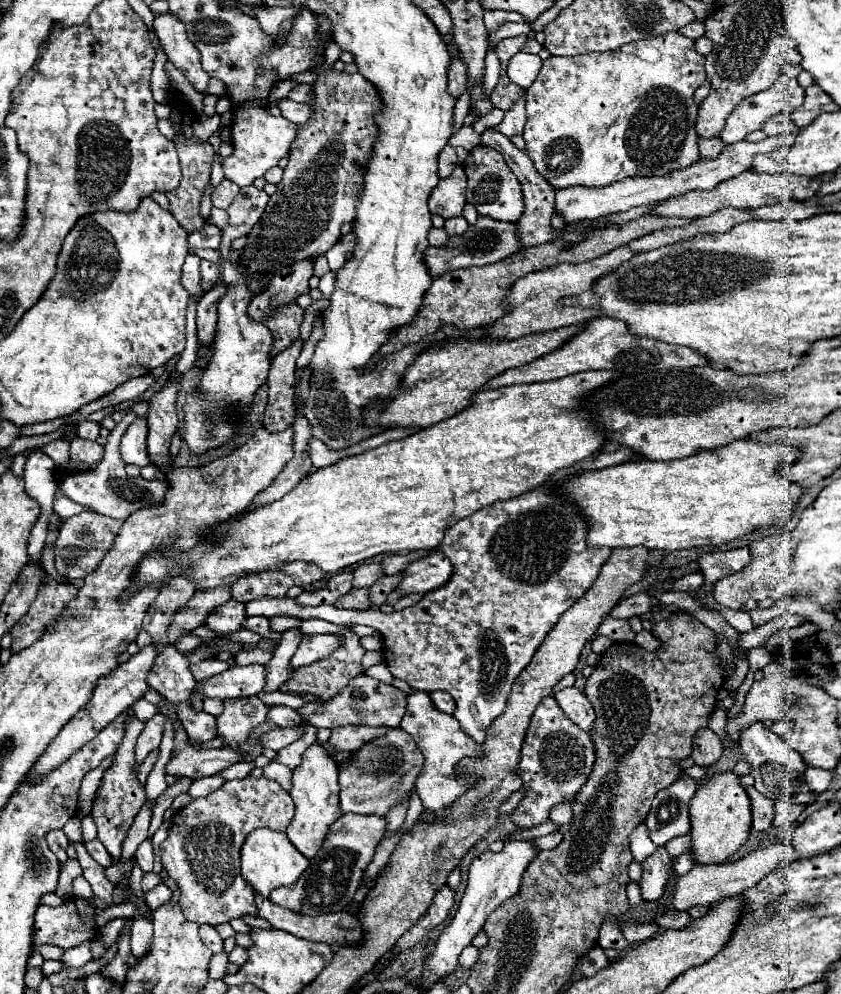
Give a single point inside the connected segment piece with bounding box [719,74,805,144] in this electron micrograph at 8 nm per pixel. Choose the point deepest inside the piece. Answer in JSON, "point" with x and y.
{"point":[785,95]}

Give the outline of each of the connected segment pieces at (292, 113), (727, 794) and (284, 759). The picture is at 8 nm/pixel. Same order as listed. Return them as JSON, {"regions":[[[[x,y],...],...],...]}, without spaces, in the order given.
{"regions":[[[[281,100],[279,108],[281,108],[281,114],[295,124],[311,122],[313,110],[311,110],[309,104],[299,104],[299,102],[293,102],[293,100]]],[[[733,772],[717,774],[703,780],[689,804],[691,814],[691,856],[695,864],[723,864],[727,862],[749,838],[751,808],[739,776]]],[[[313,726],[307,734],[303,734],[299,740],[295,740],[291,746],[279,750],[273,760],[275,760],[275,762],[281,762],[281,764],[285,764],[285,766],[289,766],[289,768],[299,766],[301,754],[307,750],[307,746],[311,746],[311,744],[315,742],[315,734],[317,734],[317,728]]]]}

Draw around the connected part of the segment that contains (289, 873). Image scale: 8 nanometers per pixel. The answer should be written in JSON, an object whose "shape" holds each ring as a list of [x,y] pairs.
{"shape":[[[259,828],[253,830],[241,846],[241,874],[253,886],[253,890],[263,896],[269,896],[269,892],[279,886],[291,886],[307,868],[307,864],[309,860],[303,854],[299,854],[295,846],[291,846],[287,834],[283,832]]]}

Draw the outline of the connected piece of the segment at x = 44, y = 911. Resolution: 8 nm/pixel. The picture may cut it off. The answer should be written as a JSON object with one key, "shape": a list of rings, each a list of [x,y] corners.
{"shape":[[[83,898],[67,900],[59,908],[39,906],[35,912],[35,940],[39,944],[55,944],[73,948],[97,936],[93,908]]]}

